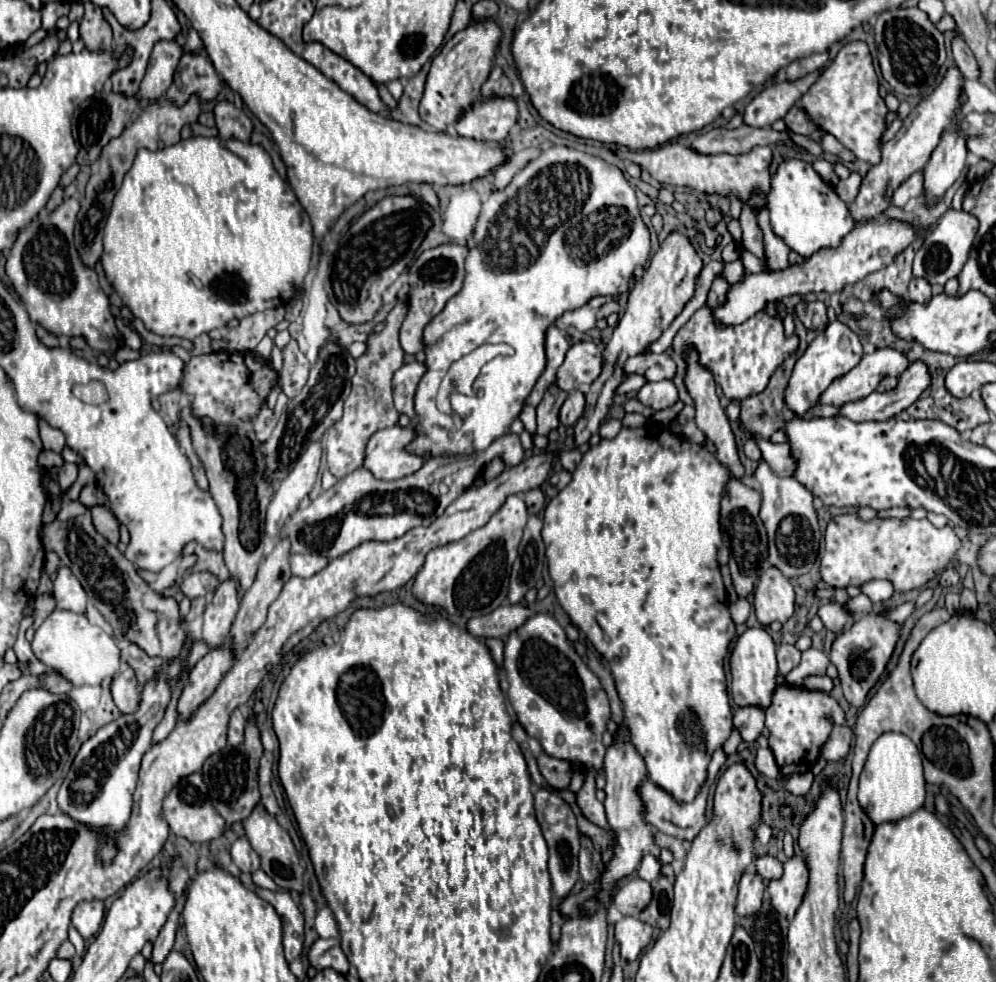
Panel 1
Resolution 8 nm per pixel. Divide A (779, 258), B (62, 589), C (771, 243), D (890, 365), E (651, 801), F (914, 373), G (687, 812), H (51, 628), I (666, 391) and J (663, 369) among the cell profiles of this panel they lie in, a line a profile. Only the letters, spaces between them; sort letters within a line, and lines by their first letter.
A C
B
D
E G
F
H
I
J

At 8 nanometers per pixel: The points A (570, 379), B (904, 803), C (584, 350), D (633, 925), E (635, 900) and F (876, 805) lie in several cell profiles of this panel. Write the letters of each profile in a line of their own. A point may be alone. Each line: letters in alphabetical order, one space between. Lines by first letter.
A C
B F
D
E

